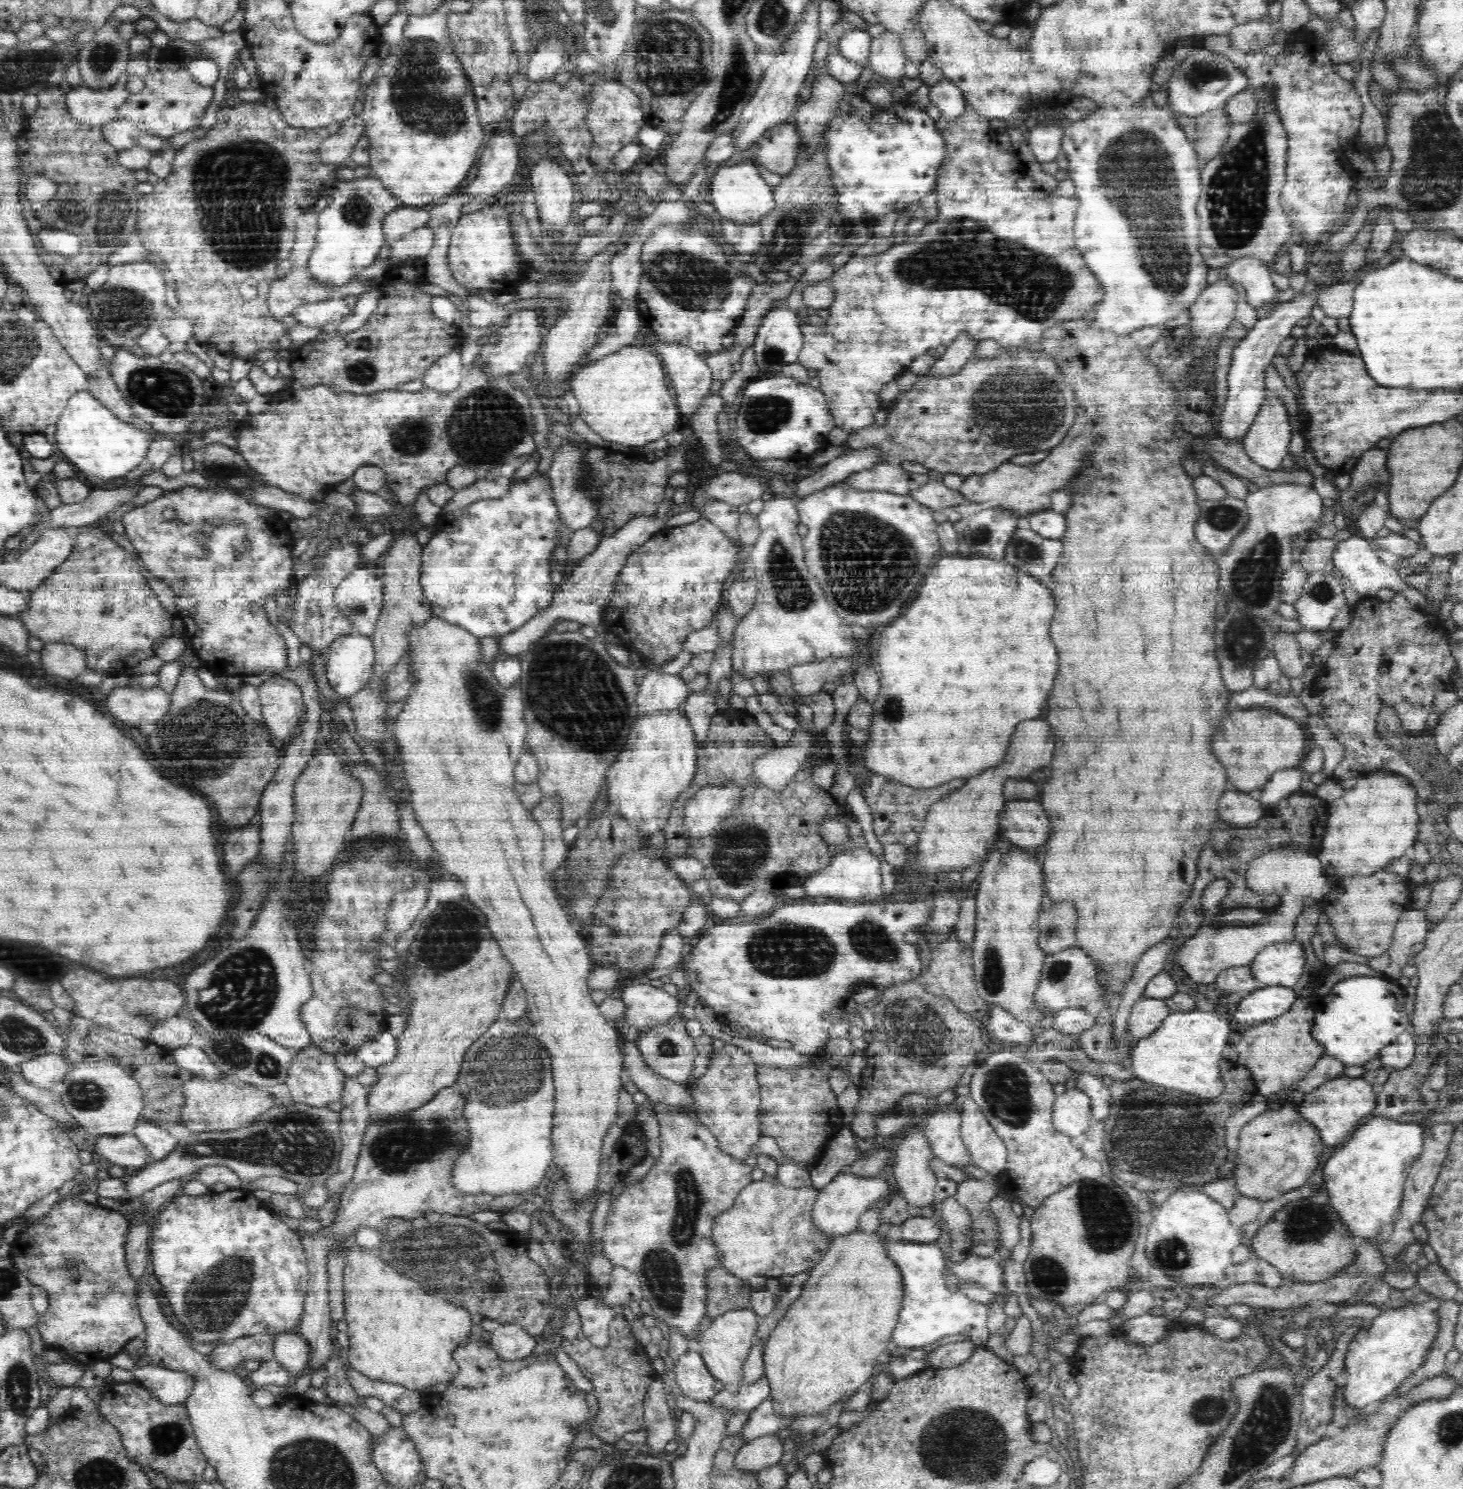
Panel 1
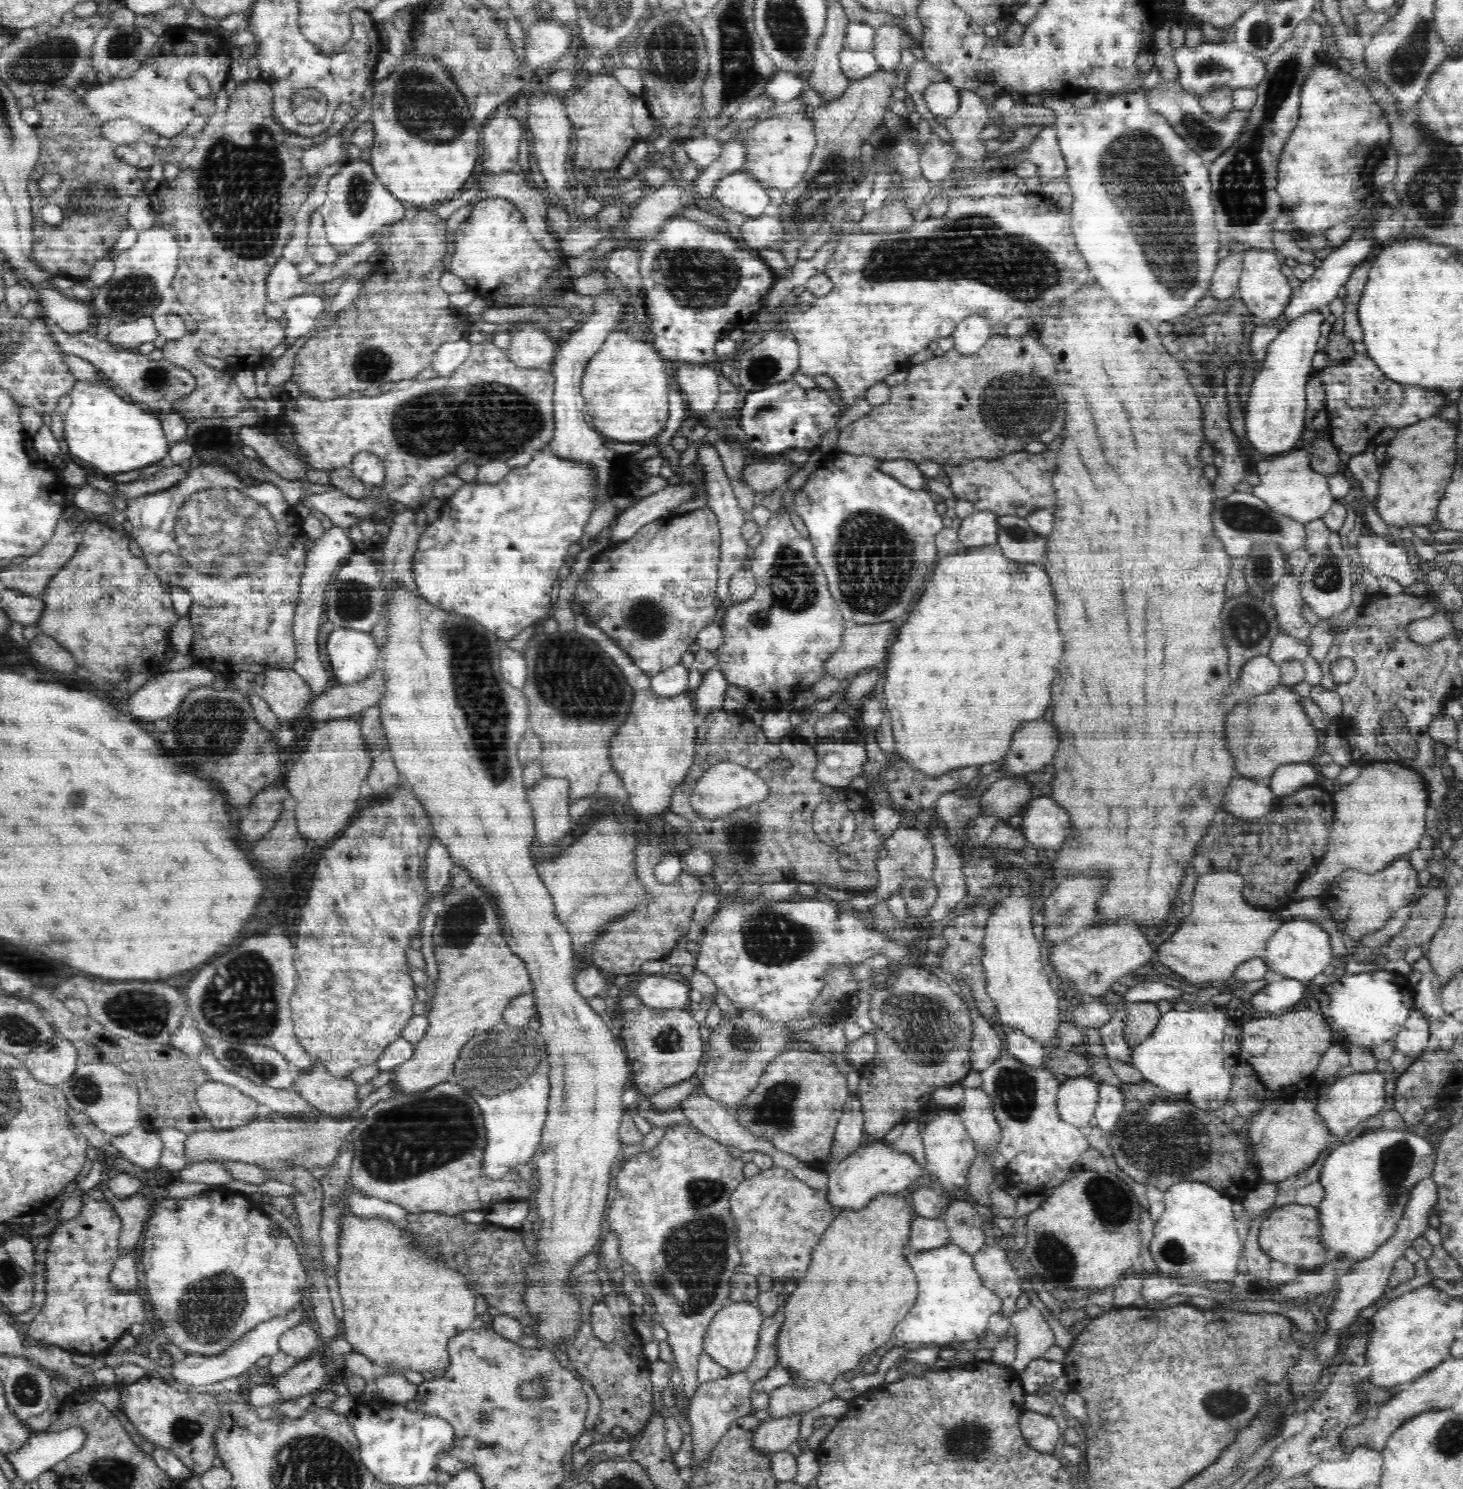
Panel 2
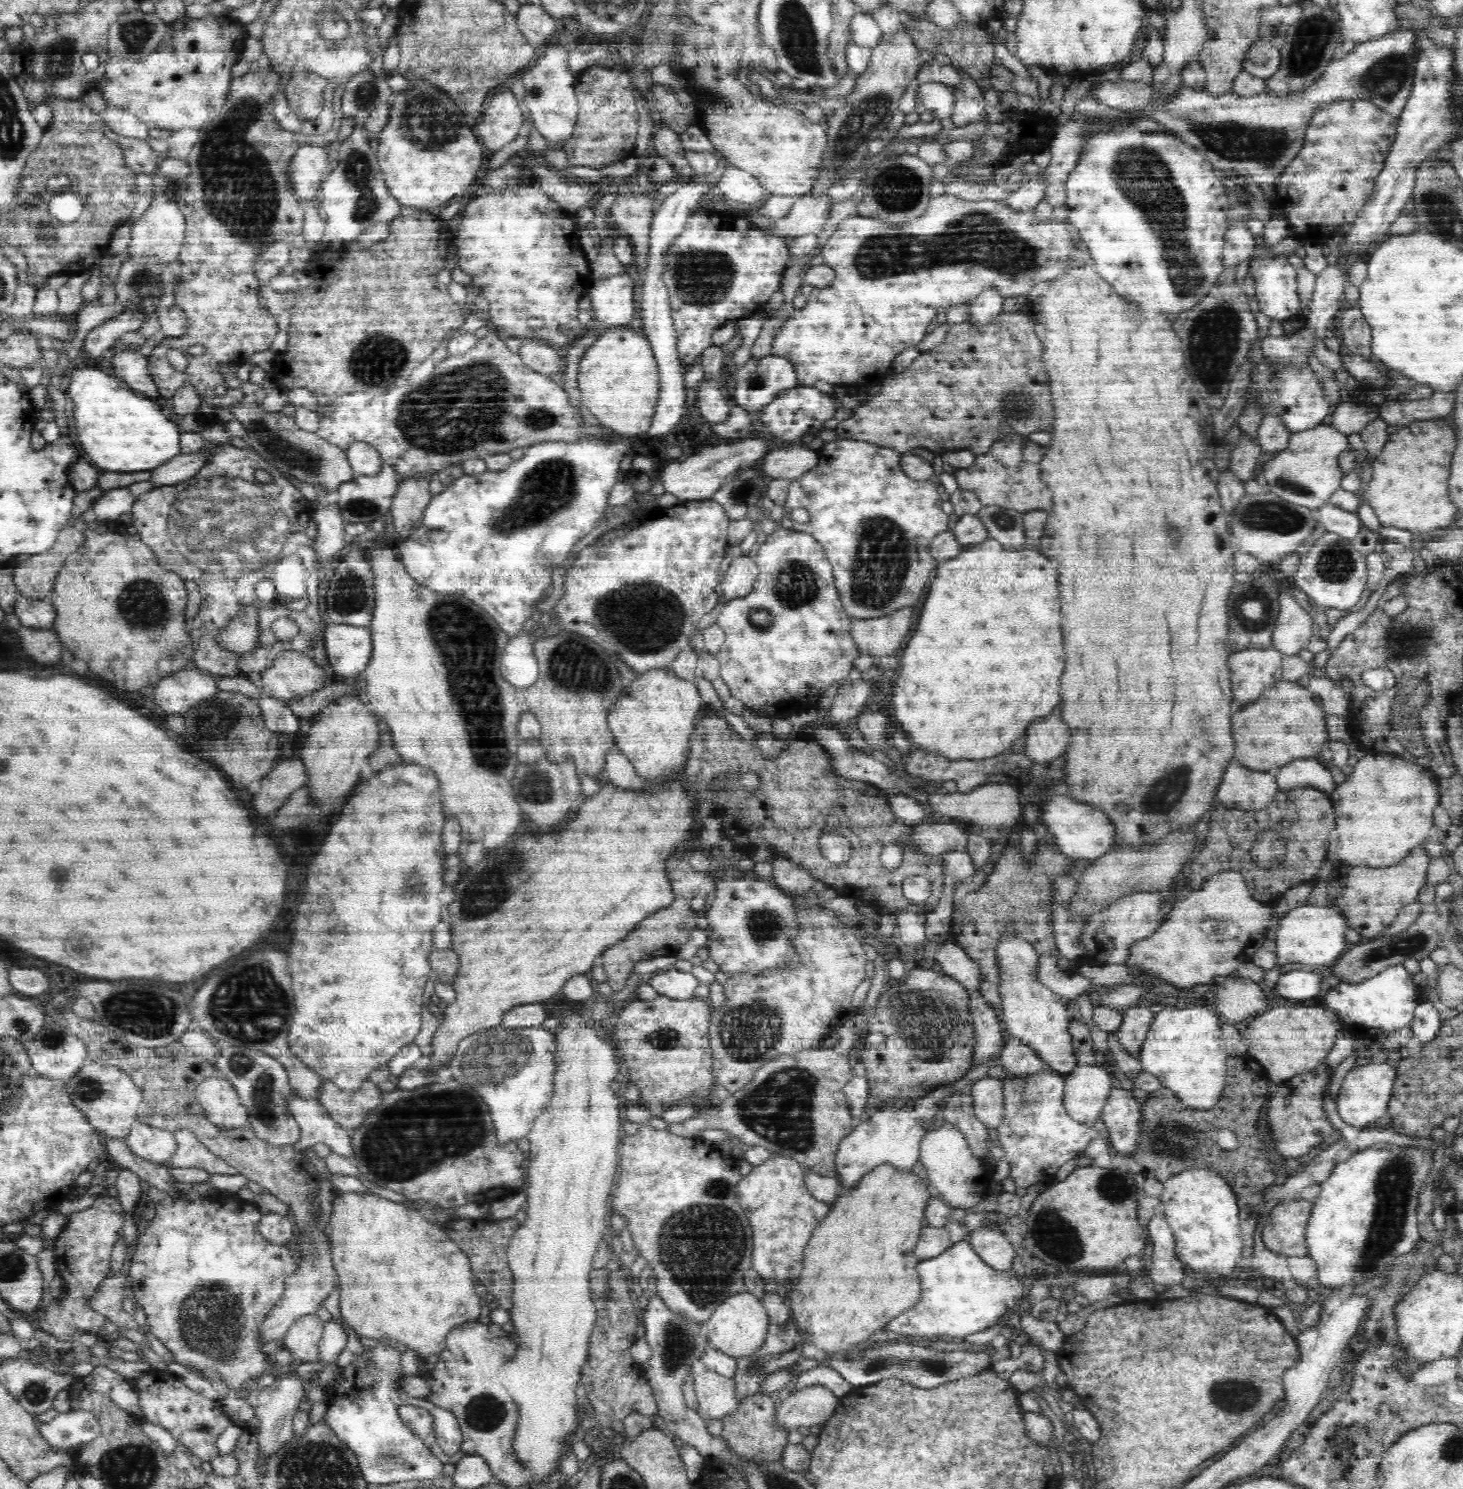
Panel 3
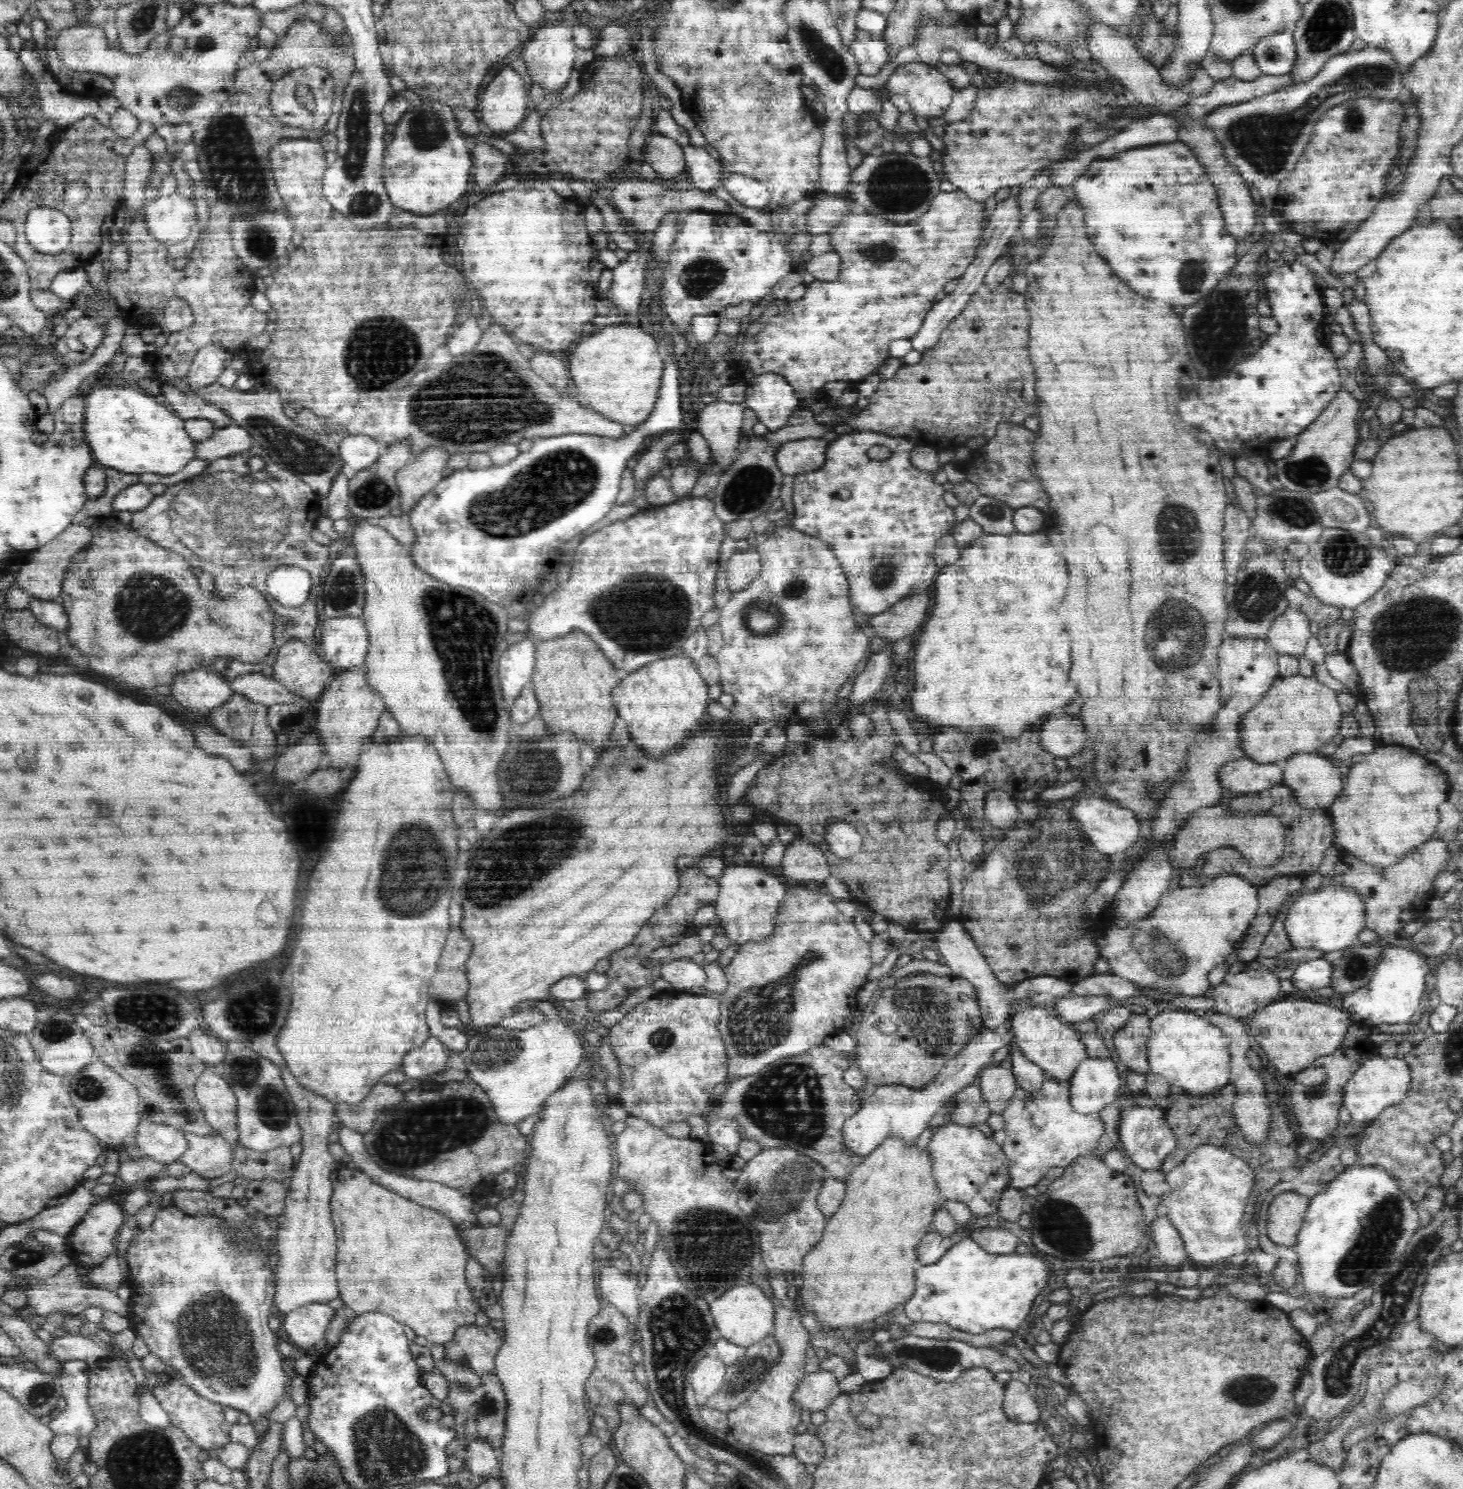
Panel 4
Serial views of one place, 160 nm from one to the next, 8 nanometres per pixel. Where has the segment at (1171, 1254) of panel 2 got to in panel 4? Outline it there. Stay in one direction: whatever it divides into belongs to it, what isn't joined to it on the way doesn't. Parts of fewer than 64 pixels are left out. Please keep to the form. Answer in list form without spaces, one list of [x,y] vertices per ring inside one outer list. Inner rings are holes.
[[[1212,1144],[1194,1148],[1182,1164],[1177,1164],[1166,1174],[1171,1190],[1161,1200],[1168,1210],[1167,1217],[1184,1241],[1187,1256],[1194,1262],[1212,1266],[1234,1254],[1248,1251],[1240,1220],[1253,1190],[1255,1176],[1245,1160]]]

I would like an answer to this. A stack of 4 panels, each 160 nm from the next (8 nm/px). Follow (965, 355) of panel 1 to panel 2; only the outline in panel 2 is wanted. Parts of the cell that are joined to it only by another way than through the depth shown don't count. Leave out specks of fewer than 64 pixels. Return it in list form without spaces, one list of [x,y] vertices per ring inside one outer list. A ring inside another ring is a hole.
[[[983,314],[964,318],[953,332],[954,349],[962,354],[978,353],[990,338],[991,327],[991,322]]]

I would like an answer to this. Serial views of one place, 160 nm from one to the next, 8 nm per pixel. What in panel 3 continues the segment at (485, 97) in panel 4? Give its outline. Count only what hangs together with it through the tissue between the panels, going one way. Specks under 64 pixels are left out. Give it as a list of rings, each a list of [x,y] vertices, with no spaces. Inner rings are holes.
[[[505,85],[490,95],[480,117],[478,136],[490,152],[498,152],[504,146],[514,142],[522,124],[524,124],[524,107],[520,107],[510,85]]]

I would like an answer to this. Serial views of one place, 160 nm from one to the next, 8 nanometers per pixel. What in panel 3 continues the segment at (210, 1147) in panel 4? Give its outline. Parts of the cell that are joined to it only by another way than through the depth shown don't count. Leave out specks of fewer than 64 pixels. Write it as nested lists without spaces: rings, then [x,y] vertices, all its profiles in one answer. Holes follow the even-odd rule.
[[[189,1130],[173,1131],[178,1143],[176,1152],[167,1160],[169,1168],[200,1168],[211,1175],[238,1175],[238,1170],[230,1166],[223,1158],[216,1156],[200,1139]]]

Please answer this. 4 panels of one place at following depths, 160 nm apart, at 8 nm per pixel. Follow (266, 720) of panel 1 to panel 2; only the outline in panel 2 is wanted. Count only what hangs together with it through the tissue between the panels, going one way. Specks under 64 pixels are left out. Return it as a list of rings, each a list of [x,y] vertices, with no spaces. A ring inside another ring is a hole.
[[[292,666],[274,668],[256,674],[254,686],[253,693],[268,704],[276,719],[282,723],[282,727],[286,727],[293,719],[304,715],[308,702],[312,700],[313,690],[310,684]]]

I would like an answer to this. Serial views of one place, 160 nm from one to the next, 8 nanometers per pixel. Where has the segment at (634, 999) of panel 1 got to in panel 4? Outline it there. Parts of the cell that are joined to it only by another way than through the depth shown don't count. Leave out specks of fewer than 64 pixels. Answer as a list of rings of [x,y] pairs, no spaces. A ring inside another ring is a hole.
[[[686,958],[665,961],[658,974],[676,991],[689,992],[694,986],[704,986],[707,981],[704,966]]]

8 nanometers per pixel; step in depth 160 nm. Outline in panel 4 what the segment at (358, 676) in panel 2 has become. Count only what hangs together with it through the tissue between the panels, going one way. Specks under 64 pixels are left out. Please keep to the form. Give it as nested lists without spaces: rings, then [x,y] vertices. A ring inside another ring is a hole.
[[[340,616],[325,619],[321,638],[324,659],[335,669],[363,666],[369,650],[369,636],[362,617]]]

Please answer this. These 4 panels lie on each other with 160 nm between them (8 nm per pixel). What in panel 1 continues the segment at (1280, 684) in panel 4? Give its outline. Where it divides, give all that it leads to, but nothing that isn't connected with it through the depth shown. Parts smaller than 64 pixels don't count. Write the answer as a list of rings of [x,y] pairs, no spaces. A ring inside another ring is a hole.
[[[1270,708],[1231,710],[1214,734],[1214,756],[1225,766],[1230,787],[1238,792],[1259,793],[1272,774],[1298,765],[1305,759],[1306,732],[1294,718]]]

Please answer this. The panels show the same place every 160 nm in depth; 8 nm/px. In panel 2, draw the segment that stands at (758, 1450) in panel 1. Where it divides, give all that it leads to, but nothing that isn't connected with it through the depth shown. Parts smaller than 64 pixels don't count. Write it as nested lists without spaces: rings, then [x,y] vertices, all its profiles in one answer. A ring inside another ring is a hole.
[[[792,1414],[784,1418],[765,1419],[754,1434],[754,1447],[765,1454],[785,1452],[798,1439],[800,1419],[804,1414]]]

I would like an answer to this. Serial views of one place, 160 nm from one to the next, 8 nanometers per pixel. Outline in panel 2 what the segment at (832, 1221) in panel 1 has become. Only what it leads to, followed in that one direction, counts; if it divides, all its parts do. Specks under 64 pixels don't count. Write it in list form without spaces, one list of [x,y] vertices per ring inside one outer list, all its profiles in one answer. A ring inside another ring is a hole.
[[[872,1142],[870,1146],[859,1148],[859,1145],[842,1161],[835,1164],[832,1170],[827,1170],[828,1174],[828,1192],[826,1196],[829,1198],[830,1205],[842,1210],[860,1210],[880,1192],[902,1192],[904,1188],[911,1189],[919,1177],[922,1177],[925,1172],[922,1167],[905,1152],[890,1150],[888,1144],[884,1142]]]

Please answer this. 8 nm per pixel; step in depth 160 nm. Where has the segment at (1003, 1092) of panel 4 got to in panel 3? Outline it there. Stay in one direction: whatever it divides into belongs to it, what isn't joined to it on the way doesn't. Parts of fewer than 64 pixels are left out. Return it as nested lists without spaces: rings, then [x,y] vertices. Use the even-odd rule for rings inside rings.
[[[984,1076],[970,1087],[975,1117],[986,1128],[998,1128],[1004,1118],[1004,1093],[1001,1080]]]

